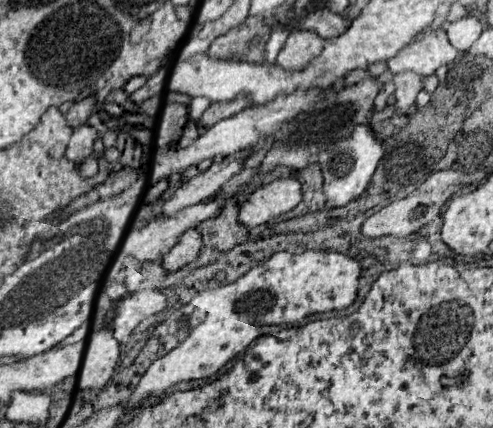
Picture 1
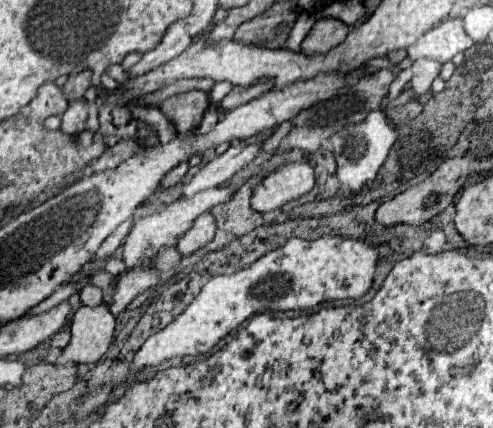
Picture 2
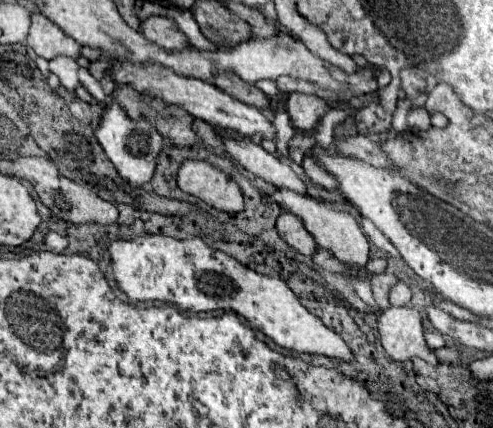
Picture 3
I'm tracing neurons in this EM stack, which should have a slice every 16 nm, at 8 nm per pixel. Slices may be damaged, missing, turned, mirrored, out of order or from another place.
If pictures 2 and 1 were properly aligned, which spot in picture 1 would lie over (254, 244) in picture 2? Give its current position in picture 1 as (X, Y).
(240, 259)

